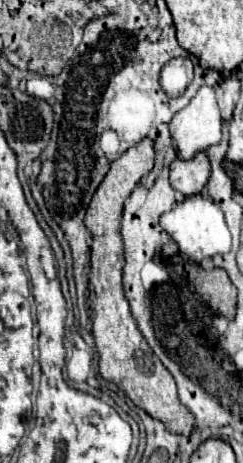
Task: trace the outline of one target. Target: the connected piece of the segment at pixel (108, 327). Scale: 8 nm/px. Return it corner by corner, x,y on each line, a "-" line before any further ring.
142,140
140,144
132,146
130,150
126,150
122,156
118,156
112,164
110,164
110,172
106,174
106,178
102,180
100,188
96,190
88,210
86,210
86,218
84,218
84,224
88,226
88,230
92,232
92,260
90,260
90,276
88,276
88,294
90,294
90,320
94,322
92,324
92,336
94,336
94,342
96,342
96,350
100,354
100,374
104,380
108,382
114,382
138,408
146,410
154,420
160,420
170,432
174,434
180,434
180,436
190,436
196,428
196,418
194,414
184,406
180,404
178,400
178,394
176,394
176,384
174,384
174,378
172,374
160,364
158,356
152,352
152,348
148,346
148,342
144,340
144,336
140,334
132,314
130,314
130,308
128,308
128,302
124,298
124,290
122,290
122,278
120,278
120,272
122,272
122,264
124,264
124,258
122,258
122,238
120,238
120,218
122,218
122,206
124,206
124,200
132,194
132,190
138,186
138,182
152,170
154,166
154,146
150,140

